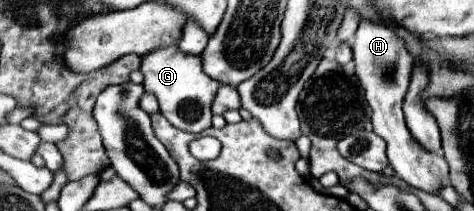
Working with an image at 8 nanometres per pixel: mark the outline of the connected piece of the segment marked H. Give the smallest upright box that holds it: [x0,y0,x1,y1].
[351,19,449,195]

